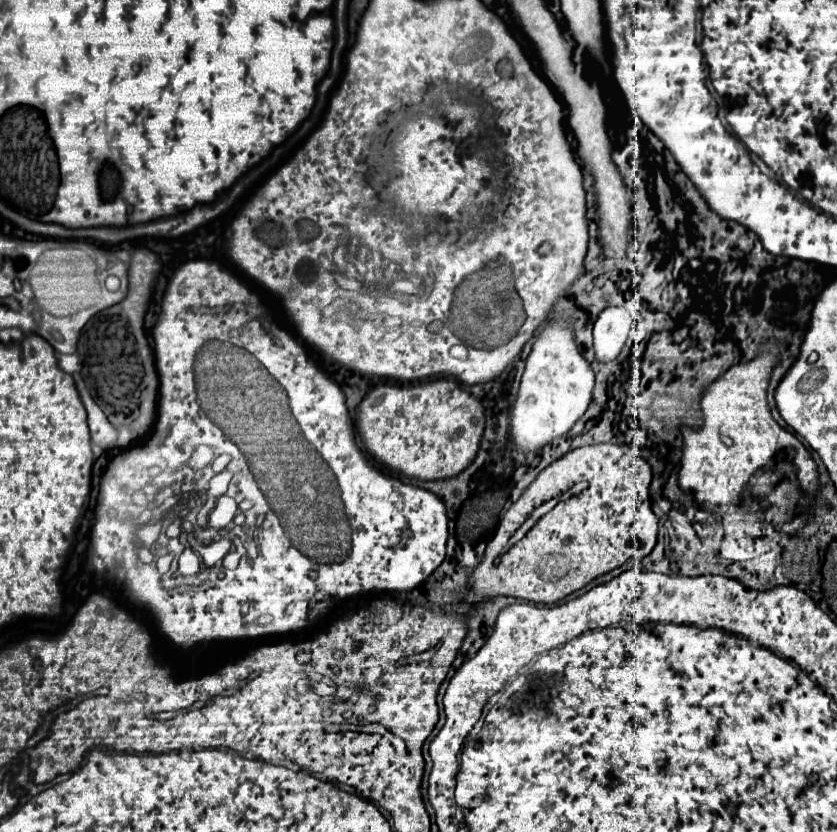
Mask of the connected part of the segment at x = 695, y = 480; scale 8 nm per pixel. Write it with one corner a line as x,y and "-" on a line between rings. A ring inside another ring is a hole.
764,343
756,359
730,367
724,377
712,383
700,401
704,425
700,429
682,429
684,453
680,487
692,491
694,499
702,505
708,505
710,509
720,509
730,501
738,501
752,473
764,465
774,463
778,453
792,457
792,463
798,471
798,481
804,491
812,493
818,487
818,471
810,453
790,431
772,419
766,403
770,373
776,365
776,357
770,349
776,347
776,343
-
726,437
732,441
730,445
726,445

